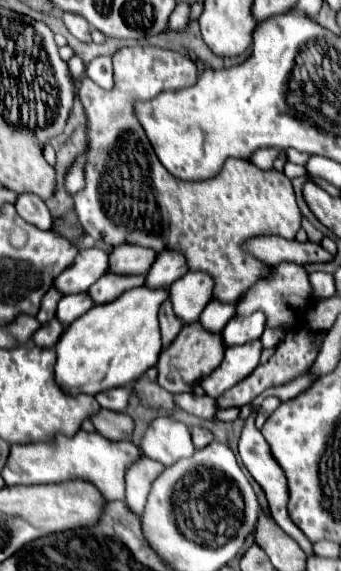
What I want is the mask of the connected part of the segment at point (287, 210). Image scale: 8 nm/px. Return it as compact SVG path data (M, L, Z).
M125 46L113 54L113 88L105 90L97 86L87 76L81 78L79 100L85 108L87 118L87 168L85 168L85 188L75 194L75 212L83 230L95 240L105 240L105 244L139 244L155 252L175 250L187 260L191 272L207 272L215 280L215 296L219 302L235 302L241 294L259 280L267 266L253 256L247 256L241 248L243 242L257 234L279 234L283 238L295 238L301 228L301 212L295 200L291 180L271 168L261 170L249 160L227 158L221 172L203 182L187 182L171 176L167 168L155 156L143 126L135 118L135 104L153 100L163 90L183 90L199 78L197 66L191 58L181 52L157 48L157 46Z

